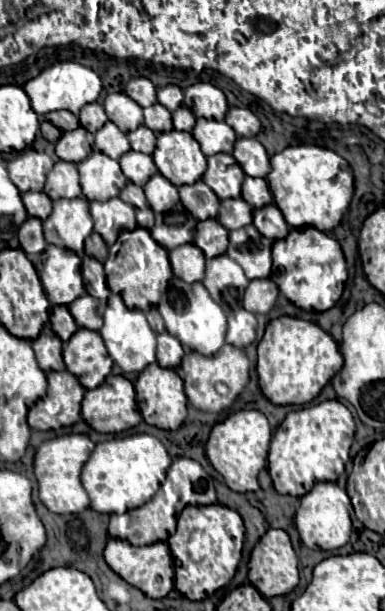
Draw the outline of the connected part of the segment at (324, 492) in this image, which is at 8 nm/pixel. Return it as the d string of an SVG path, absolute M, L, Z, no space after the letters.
M319 482L313 485L313 489L301 497L301 505L295 513L295 527L301 535L303 545L307 547L319 547L325 551L339 549L349 541L353 526L350 517L352 504L345 489L342 489L337 483Z

